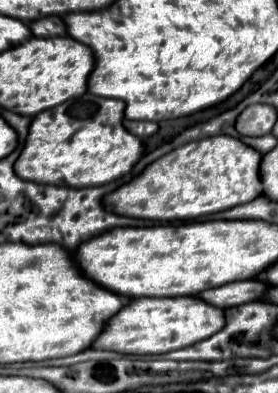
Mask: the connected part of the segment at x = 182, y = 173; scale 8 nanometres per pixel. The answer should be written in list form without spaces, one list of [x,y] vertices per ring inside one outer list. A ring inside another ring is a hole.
[[[217,135],[191,141],[153,161],[141,175],[103,197],[103,207],[123,217],[151,221],[197,219],[203,215],[231,209],[261,195],[259,183],[261,153],[235,137]]]

